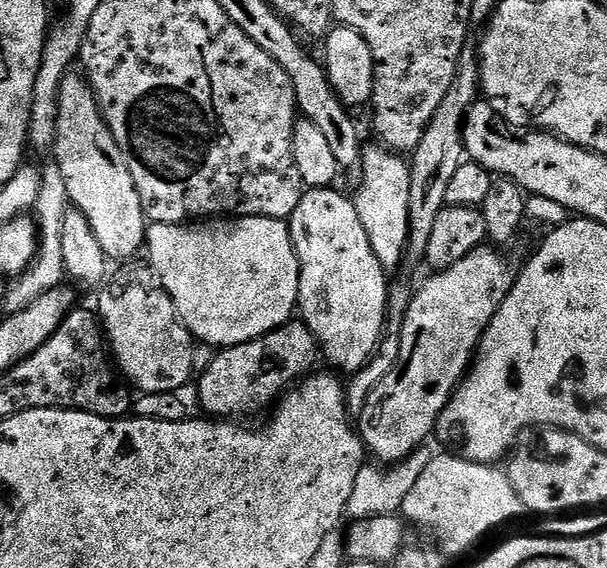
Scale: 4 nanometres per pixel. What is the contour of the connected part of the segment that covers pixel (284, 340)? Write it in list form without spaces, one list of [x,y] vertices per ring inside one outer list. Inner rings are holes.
[[[289,322],[256,340],[219,349],[209,368],[199,373],[200,404],[209,417],[224,422],[239,421],[239,416],[267,413],[285,392],[315,369],[312,367],[316,364],[316,356],[318,360],[316,339],[303,322]]]

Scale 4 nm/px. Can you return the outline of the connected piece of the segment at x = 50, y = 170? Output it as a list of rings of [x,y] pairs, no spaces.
[[[48,162],[42,168],[42,190],[38,190],[38,202],[34,209],[34,219],[40,230],[40,248],[32,259],[32,264],[9,287],[8,296],[3,300],[3,307],[8,307],[9,313],[22,311],[30,302],[42,298],[50,290],[61,287],[65,283],[66,273],[62,258],[62,222],[66,218],[66,210],[70,207],[66,178],[62,178],[62,170],[54,162]]]

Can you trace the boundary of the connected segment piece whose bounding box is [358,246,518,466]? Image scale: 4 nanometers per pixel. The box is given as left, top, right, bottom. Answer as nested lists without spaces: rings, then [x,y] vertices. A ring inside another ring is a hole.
[[[492,246],[475,248],[470,254],[466,254],[466,258],[462,258],[462,262],[454,262],[454,266],[450,266],[446,271],[432,272],[429,280],[420,289],[415,289],[401,328],[398,360],[369,395],[365,408],[358,417],[358,431],[364,447],[371,455],[373,452],[377,456],[373,457],[381,465],[400,463],[421,447],[428,435],[431,437],[435,433],[436,423],[440,421],[444,407],[452,401],[452,395],[464,379],[474,359],[474,353],[479,349],[484,331],[488,329],[488,323],[492,321],[494,314],[498,314],[506,294],[516,281],[517,269],[512,269],[507,258],[500,252],[503,251]]]

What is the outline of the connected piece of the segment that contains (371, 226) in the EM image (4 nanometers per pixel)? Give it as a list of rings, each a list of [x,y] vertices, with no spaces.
[[[383,146],[365,147],[360,153],[360,185],[356,188],[354,203],[358,210],[358,219],[366,230],[366,238],[370,238],[370,250],[374,250],[374,258],[384,268],[385,273],[392,274],[399,264],[405,263],[404,249],[408,246],[408,223],[410,222],[410,174],[409,161]]]

